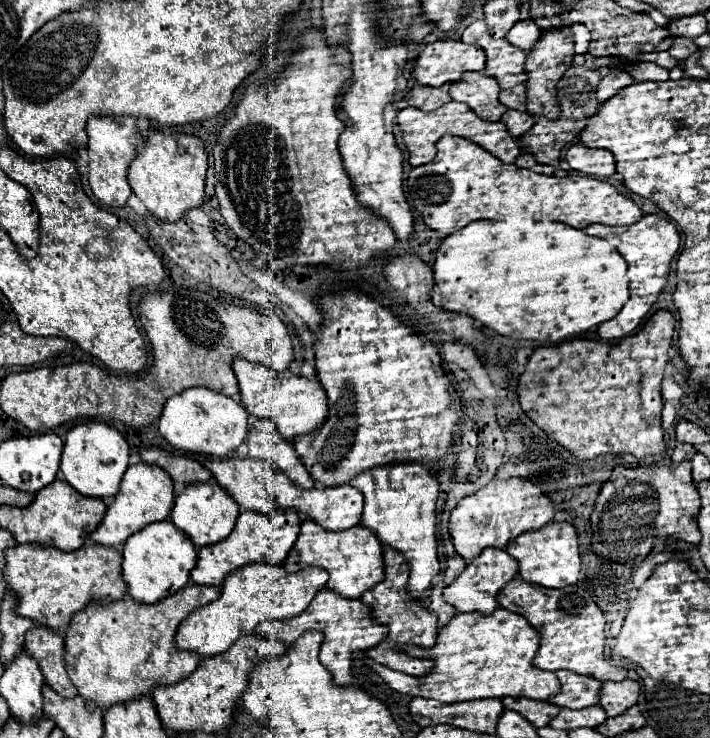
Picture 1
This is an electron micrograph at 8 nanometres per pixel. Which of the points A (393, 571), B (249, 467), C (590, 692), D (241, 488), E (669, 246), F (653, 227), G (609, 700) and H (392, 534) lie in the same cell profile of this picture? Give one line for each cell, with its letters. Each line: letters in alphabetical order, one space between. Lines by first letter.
A
B D
C
E F
G
H

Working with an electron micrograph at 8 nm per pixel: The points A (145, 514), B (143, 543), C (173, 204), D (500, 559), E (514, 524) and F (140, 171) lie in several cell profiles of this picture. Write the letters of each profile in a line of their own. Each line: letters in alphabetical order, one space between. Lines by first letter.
A
B
C F
D
E

